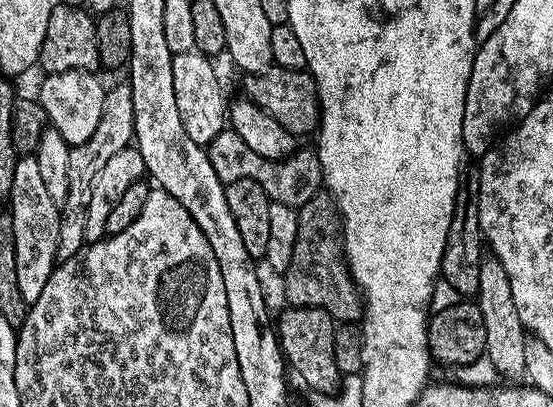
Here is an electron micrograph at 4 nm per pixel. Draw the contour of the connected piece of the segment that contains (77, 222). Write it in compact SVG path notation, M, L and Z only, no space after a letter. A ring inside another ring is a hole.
M127 82L117 87L109 86L104 92L104 108L102 121L98 129L84 143L77 143L70 153L70 190L66 193L66 201L60 207L60 232L58 233L58 256L66 260L72 255L79 255L86 246L86 213L90 209L90 193L92 182L98 177L102 165L114 157L134 139L134 101L132 89Z

